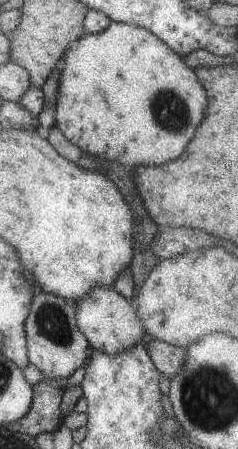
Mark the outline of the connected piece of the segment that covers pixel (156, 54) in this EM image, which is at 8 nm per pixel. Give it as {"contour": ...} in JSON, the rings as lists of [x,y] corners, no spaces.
{"contour":[[[111,21],[104,30],[83,33],[67,46],[56,62],[55,127],[73,146],[86,154],[122,166],[164,164],[182,154],[186,142],[194,136],[206,112],[206,94],[194,71],[162,40],[132,24]]]}

